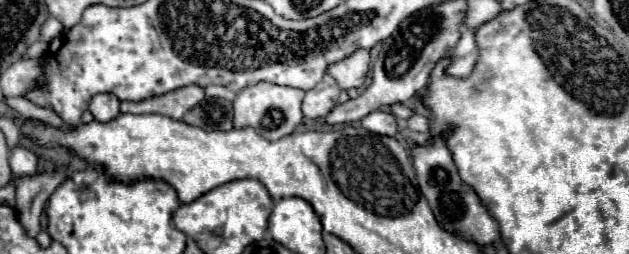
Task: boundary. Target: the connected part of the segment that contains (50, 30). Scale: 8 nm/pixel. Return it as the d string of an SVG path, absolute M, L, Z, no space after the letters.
M50 17L50 19L46 19L46 21L44 21L44 31L42 31L42 39L50 43L50 41L52 41L54 37L58 37L58 35L62 33L62 29L64 29L64 27L62 27L62 23L60 23L58 19Z

